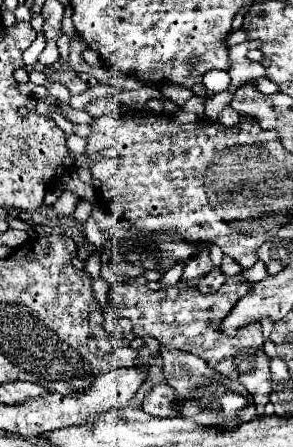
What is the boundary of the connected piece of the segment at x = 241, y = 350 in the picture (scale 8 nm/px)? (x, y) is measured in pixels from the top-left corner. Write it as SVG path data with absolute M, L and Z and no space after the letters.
M235 275L227 279L217 293L211 293L211 295L203 295L197 291L197 287L185 287L183 283L177 283L173 287L161 287L157 291L149 287L119 283L111 287L109 297L111 301L117 303L117 315L131 319L133 333L137 337L149 335L149 337L155 337L167 349L181 349L203 357L209 367L213 367L215 371L219 371L229 379L239 381L253 395L257 417L263 417L273 385L271 385L271 371L269 371L271 359L263 351L265 339L261 335L261 325L251 323L251 327L245 327L239 335L235 335L235 339L227 339L227 335L223 335L217 325L219 319L225 319L231 307L239 301L239 297L247 295L249 289L251 285L245 283L241 275Z

